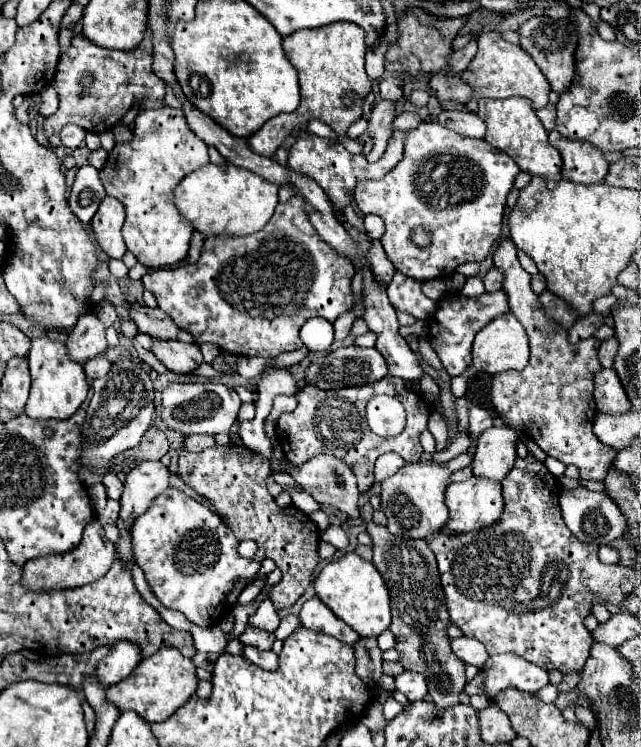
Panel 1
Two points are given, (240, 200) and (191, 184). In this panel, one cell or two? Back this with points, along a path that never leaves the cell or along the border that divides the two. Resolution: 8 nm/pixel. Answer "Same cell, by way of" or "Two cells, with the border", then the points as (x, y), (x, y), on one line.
Same cell, by way of (216, 195)

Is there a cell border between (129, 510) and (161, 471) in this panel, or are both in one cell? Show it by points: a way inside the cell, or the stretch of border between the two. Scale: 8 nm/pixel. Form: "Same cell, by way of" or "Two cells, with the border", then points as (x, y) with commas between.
Same cell, by way of (128, 505)

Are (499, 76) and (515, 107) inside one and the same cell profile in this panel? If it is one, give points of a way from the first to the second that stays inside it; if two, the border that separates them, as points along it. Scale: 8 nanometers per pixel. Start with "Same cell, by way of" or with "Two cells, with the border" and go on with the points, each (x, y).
Two cells, with the border (477, 113), (479, 100), (482, 97), (505, 99), (511, 96), (529, 98), (533, 102), (533, 108), (536, 111)

